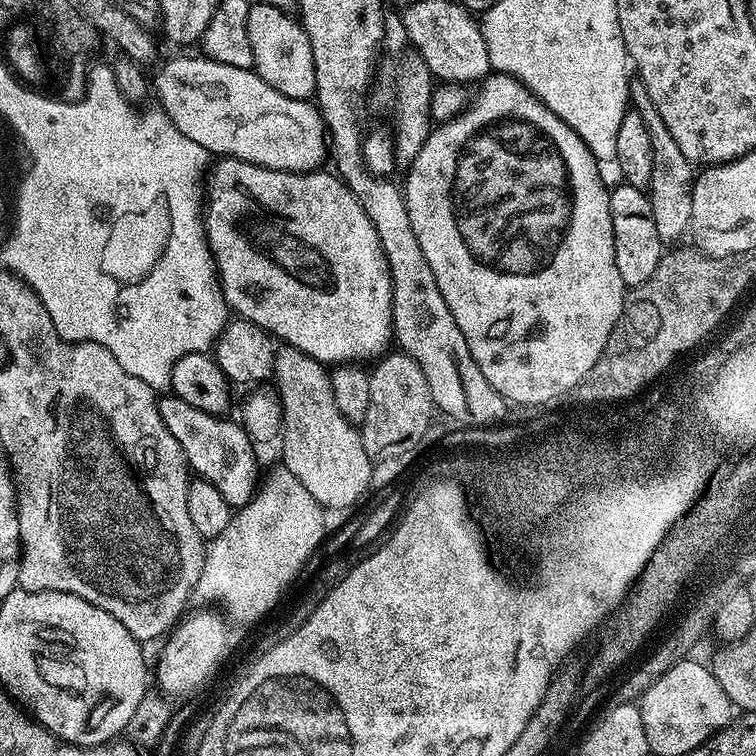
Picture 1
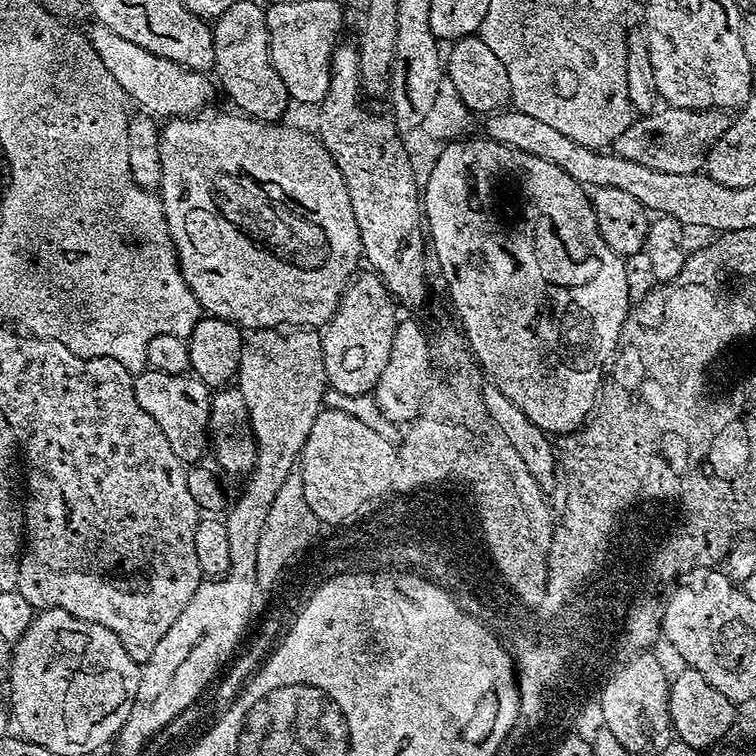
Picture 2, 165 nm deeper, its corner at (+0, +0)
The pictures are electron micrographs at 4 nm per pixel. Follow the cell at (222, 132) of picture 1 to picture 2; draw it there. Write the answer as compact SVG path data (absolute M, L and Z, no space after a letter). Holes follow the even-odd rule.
M89 23L87 43L102 58L102 66L110 70L110 75L122 86L125 97L137 104L155 118L192 118L204 108L204 103L212 96L213 81L203 72L193 72L178 62L170 62L168 58L158 58L142 50L142 46L134 46L134 42L126 42L119 34L114 34L110 26ZM212 83L212 84L211 84Z

